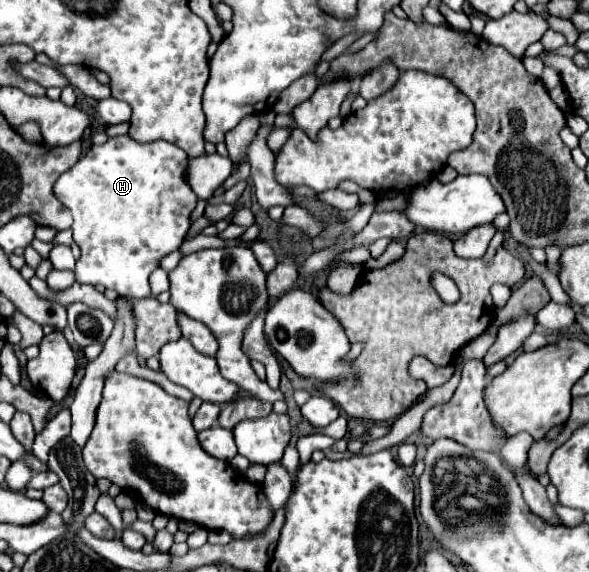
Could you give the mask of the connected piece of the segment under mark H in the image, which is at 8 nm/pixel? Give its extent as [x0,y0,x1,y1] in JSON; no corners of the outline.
[53,136,197,298]

